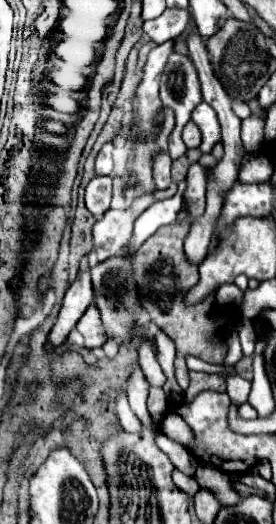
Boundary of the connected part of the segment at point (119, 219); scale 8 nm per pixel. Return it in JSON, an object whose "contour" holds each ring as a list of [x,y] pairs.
{"contour":[[[173,182],[166,190],[154,191],[151,194],[144,194],[136,198],[131,207],[126,210],[110,208],[104,212],[102,218],[96,220],[92,228],[92,244],[96,260],[102,262],[110,258],[112,254],[118,254],[132,236],[132,224],[148,206],[156,200],[172,197],[177,192],[178,185]]]}

